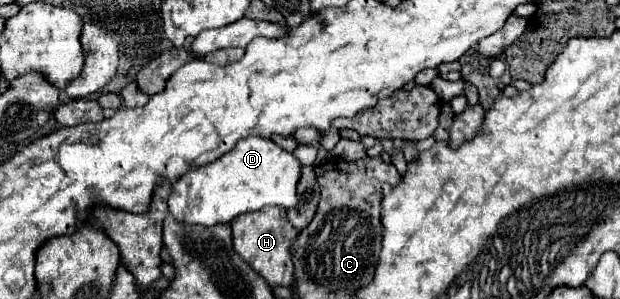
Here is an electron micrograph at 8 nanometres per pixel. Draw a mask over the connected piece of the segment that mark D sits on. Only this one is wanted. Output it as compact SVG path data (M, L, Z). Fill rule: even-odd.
M242 138L224 158L212 162L212 166L188 170L184 178L178 178L172 184L168 208L176 220L202 226L232 222L238 214L260 210L262 206L292 208L298 204L296 184L300 174L302 170L294 154L280 148L270 138Z

